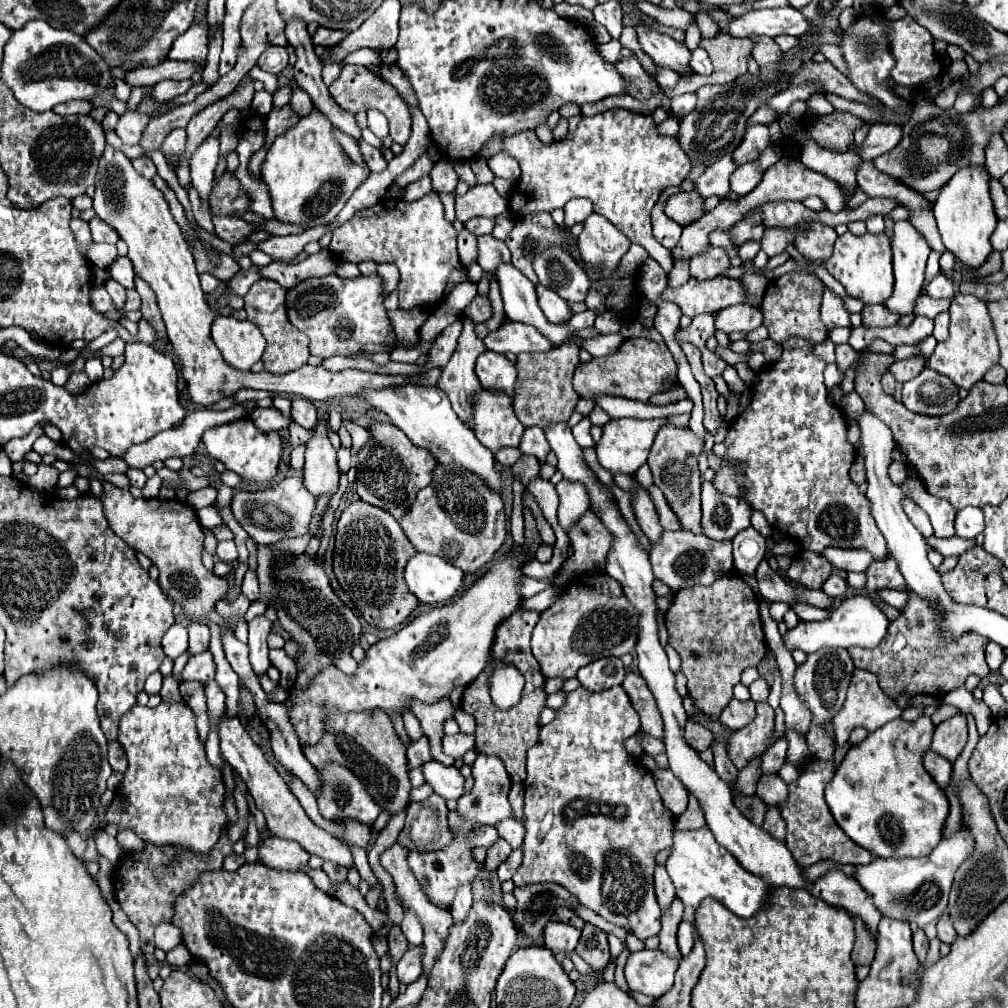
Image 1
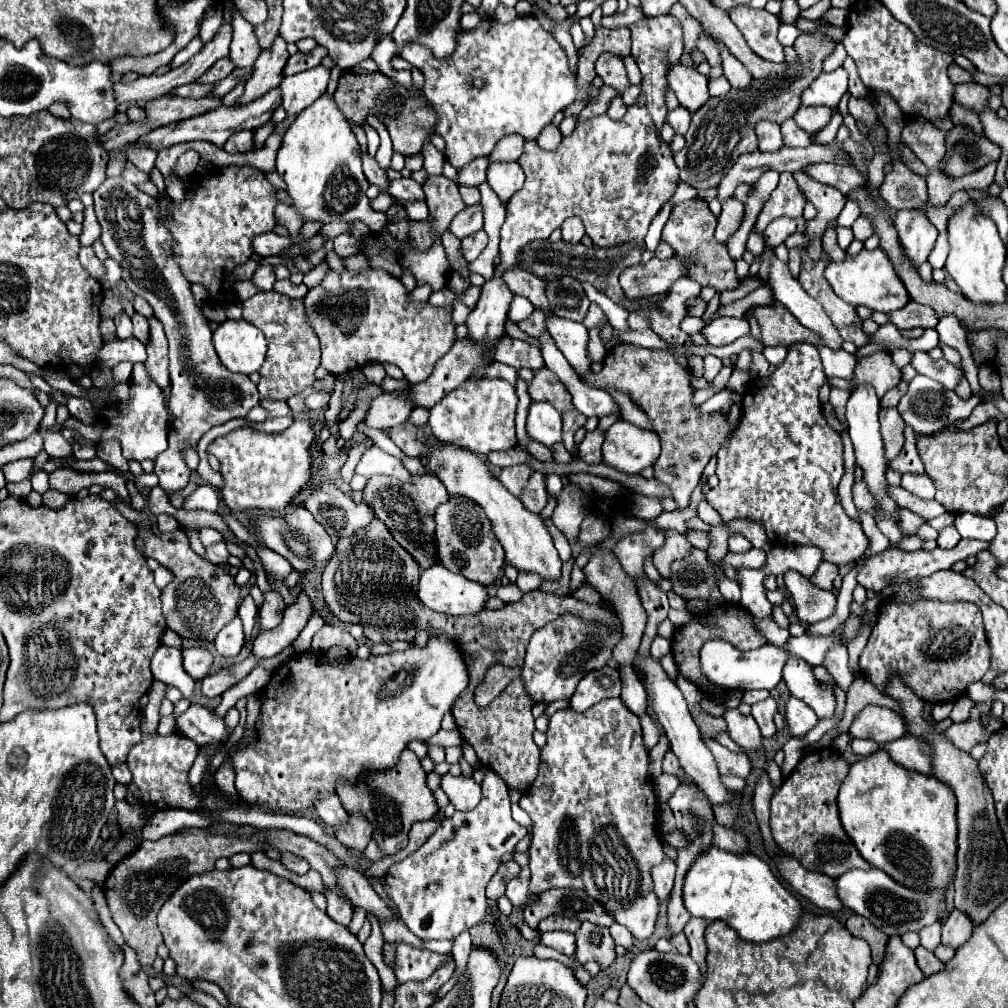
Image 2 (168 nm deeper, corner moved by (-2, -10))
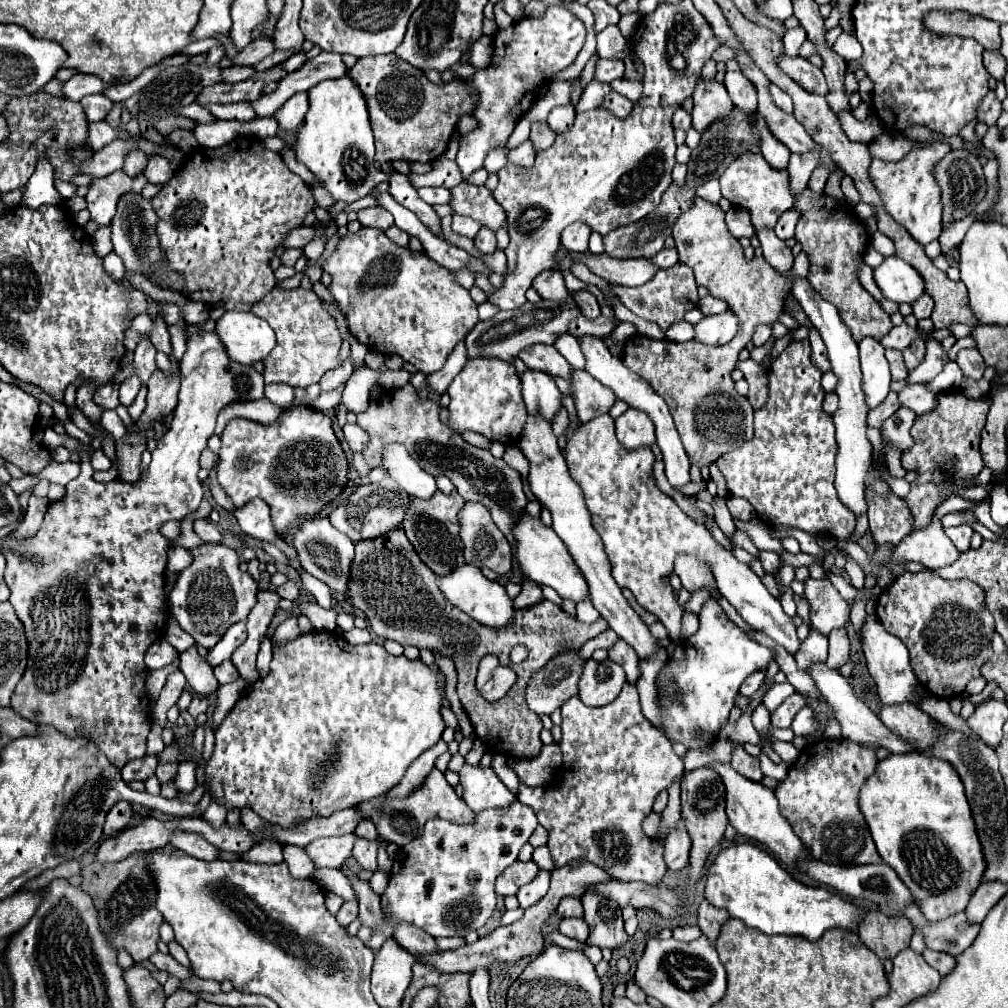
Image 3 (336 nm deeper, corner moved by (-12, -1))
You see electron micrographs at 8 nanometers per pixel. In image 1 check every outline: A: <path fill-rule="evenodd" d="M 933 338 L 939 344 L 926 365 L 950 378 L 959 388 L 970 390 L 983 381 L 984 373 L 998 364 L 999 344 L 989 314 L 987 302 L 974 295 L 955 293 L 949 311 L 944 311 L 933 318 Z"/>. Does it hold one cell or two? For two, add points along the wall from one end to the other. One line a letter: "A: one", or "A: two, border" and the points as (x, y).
A: two, border (949, 311), (948, 337), (939, 343)

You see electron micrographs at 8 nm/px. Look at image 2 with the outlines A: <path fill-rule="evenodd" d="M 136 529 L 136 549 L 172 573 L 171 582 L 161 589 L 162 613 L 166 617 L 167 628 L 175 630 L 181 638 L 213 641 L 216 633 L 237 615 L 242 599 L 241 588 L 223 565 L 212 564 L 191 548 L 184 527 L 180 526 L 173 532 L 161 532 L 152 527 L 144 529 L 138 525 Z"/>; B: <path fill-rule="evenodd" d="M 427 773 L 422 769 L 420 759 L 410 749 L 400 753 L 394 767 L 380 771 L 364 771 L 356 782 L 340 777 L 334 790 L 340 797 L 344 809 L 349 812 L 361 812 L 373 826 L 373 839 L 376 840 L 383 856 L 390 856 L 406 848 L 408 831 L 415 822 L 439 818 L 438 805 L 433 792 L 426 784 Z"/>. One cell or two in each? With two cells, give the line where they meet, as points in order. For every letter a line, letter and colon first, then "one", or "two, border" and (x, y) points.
A: one
B: one

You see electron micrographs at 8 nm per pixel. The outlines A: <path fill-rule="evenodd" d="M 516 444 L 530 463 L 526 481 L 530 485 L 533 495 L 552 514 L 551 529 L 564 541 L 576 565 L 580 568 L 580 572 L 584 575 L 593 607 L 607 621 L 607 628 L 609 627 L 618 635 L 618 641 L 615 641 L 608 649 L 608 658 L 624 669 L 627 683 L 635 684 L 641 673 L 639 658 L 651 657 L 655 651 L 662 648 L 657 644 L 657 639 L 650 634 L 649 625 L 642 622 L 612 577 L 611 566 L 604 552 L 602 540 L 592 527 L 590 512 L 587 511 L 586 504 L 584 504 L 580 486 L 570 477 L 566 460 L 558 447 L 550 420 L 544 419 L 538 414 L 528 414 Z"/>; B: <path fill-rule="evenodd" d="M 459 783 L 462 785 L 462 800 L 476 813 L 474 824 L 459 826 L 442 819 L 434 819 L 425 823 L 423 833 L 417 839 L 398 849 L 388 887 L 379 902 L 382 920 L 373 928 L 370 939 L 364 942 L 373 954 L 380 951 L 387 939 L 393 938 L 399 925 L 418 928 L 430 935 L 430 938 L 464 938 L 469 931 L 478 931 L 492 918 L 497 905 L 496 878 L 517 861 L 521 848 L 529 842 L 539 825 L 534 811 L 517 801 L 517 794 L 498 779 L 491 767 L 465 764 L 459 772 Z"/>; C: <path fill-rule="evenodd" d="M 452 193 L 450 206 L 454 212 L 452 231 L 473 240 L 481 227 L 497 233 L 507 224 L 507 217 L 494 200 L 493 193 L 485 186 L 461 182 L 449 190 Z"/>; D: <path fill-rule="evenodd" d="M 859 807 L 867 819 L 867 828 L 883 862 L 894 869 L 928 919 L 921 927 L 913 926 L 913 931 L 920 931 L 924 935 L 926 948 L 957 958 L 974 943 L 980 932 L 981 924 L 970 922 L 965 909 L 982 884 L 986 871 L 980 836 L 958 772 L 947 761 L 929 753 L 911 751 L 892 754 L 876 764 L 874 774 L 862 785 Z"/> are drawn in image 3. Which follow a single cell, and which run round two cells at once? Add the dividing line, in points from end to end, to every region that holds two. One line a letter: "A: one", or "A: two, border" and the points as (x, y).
A: two, border (618, 638), (625, 640), (635, 650), (638, 658)
B: two, border (517, 801), (504, 808), (481, 810), (476, 814)
C: two, border (454, 213), (470, 217), (481, 226)
D: two, border (964, 911), (960, 910), (938, 920), (928, 920)

